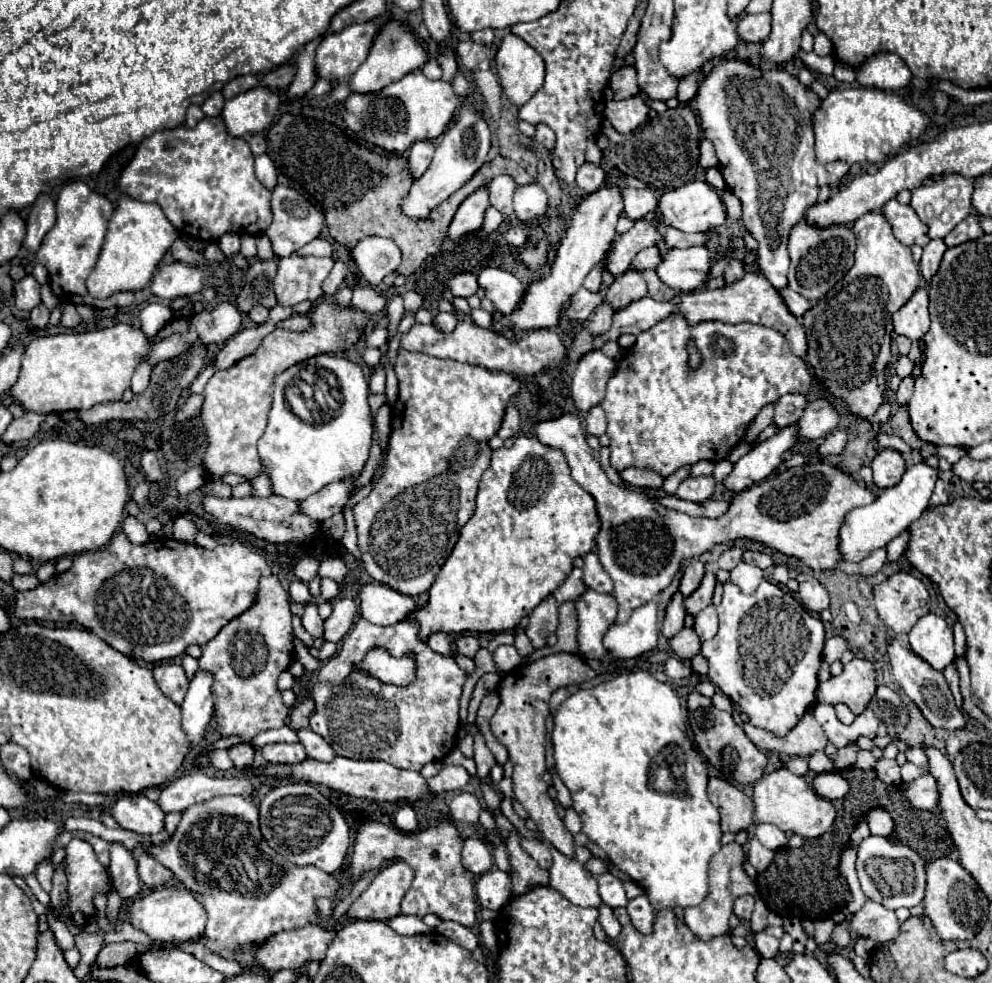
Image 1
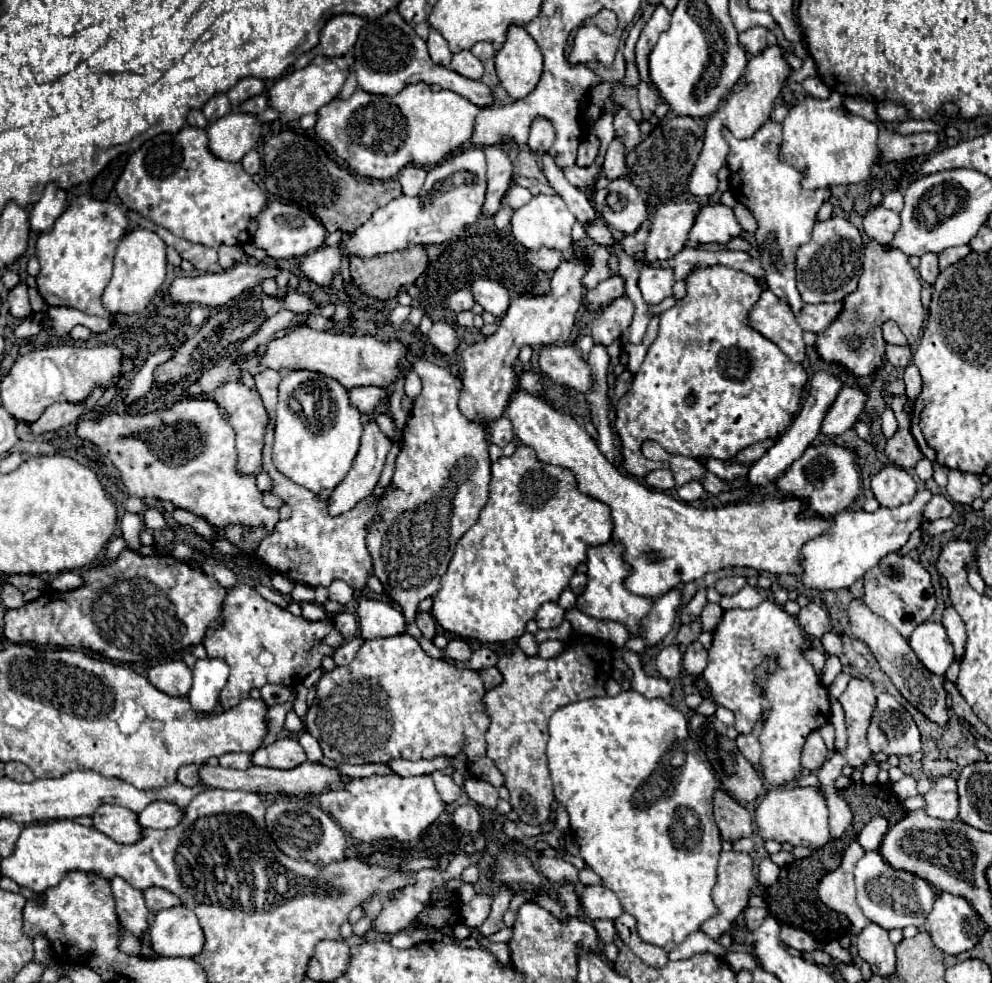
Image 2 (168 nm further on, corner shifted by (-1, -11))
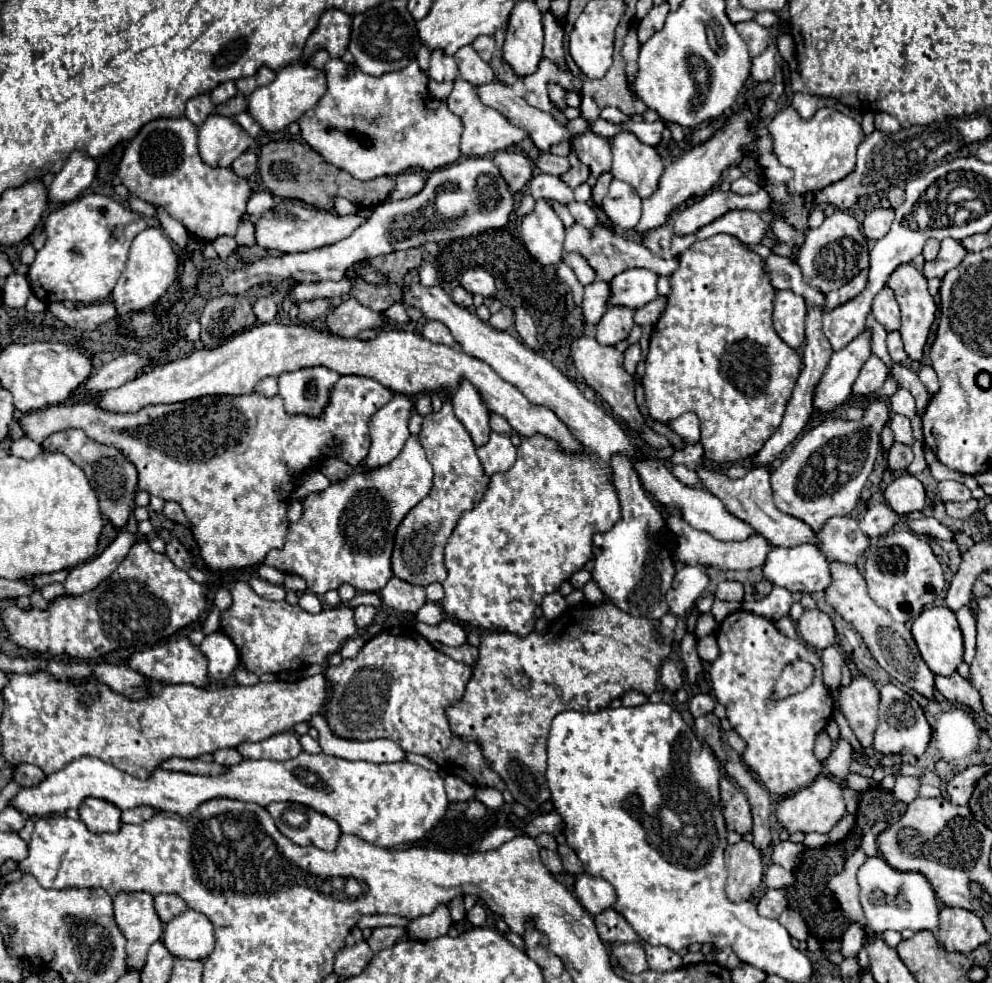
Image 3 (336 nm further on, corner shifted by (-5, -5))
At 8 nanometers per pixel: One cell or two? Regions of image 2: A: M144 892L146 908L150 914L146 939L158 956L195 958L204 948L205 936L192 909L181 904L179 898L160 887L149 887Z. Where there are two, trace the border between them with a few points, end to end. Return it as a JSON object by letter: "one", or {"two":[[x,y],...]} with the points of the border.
{"A":{"two":[[181,904],[157,910],[150,915]]}}

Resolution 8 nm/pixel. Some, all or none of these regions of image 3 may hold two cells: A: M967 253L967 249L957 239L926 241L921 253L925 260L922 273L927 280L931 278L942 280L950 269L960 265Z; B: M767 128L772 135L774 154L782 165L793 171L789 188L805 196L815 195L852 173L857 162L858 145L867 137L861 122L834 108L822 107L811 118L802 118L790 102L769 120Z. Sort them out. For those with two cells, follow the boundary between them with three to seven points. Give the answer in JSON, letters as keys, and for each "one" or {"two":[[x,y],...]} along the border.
{"A":{"two":[[941,242],[937,255],[932,260],[925,262]]},"B":"one"}

